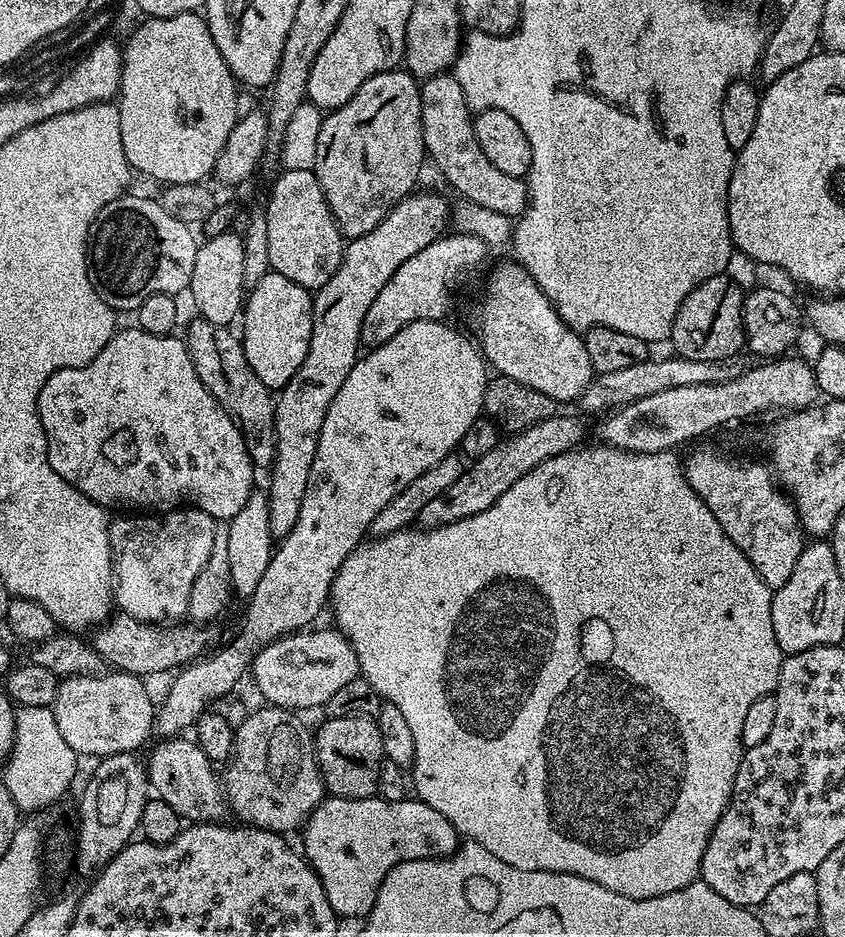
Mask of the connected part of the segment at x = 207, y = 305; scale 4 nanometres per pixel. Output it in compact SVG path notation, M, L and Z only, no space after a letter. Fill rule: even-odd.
M227 231L217 236L208 236L197 247L194 258L194 274L190 278L187 291L192 292L199 319L215 324L231 325L232 319L241 315L246 299L246 289L242 278L242 250L244 238L239 232Z

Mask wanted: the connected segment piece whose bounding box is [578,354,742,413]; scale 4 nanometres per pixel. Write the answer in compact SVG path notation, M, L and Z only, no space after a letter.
M675 354L669 355L669 360L655 360L649 358L643 364L638 366L630 366L627 370L610 370L609 372L601 372L593 375L591 382L588 383L588 388L580 395L578 404L588 412L600 412L605 410L615 410L623 405L634 402L638 398L646 398L646 394L658 394L662 390L674 390L674 386L702 386L703 384L721 384L727 380L732 380L740 375L742 365L739 364L739 359L731 360L685 360L683 356Z

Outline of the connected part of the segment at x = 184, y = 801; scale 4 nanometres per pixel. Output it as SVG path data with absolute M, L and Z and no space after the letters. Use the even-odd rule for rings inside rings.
M164 738L160 745L146 756L146 771L151 791L184 822L220 822L225 819L226 797L221 777L215 772L213 761L202 754L195 739Z

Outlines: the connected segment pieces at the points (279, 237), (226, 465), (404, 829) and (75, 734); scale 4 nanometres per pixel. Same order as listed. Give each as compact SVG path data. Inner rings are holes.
M290 169L281 171L281 176L272 184L272 193L268 196L268 205L262 208L266 218L266 238L270 242L270 269L282 274L282 278L290 278L290 282L298 282L298 286L315 290L326 286L330 278L338 270L344 257L345 237L340 234L334 214L326 202L326 194L322 194L322 186L318 182L313 169Z
M139 326L131 327L121 327L116 331L110 338L110 342L106 342L103 350L86 366L58 370L42 386L42 390L38 394L38 414L40 415L40 425L46 434L50 466L54 466L54 470L58 474L62 474L62 478L66 478L66 482L70 482L70 486L74 486L79 492L86 494L86 498L102 505L105 510L113 510L112 508L120 508L116 510L151 510L153 513L159 514L187 506L210 514L217 522L232 520L234 514L238 514L238 510L242 510L242 506L246 506L246 502L252 497L254 491L254 485L252 485L254 469L250 454L246 450L244 433L240 431L230 413L213 398L210 390L206 390L206 386L202 386L202 382L194 370L194 362L188 353L188 345L181 337L179 340L179 335L155 336L144 332Z
M329 795L304 821L303 832L302 852L326 890L326 902L330 902L337 917L344 919L345 916L348 920L355 916L367 917L386 874L394 866L411 860L451 856L462 843L452 817L443 816L434 806L419 798L390 802L380 799L379 795L365 800Z
M119 670L109 671L107 674L101 674L98 676L70 676L60 680L60 685L58 686L58 692L56 694L56 701L52 703L52 713L54 718L58 722L58 730L62 733L62 738L66 738L66 746L70 746L78 753L81 757L84 756L96 756L95 758L103 758L106 756L113 756L119 752L131 752L135 753L136 748L140 748L148 740L148 735L153 735L154 725L156 723L157 709L152 708L152 696L148 693L148 688L143 679L138 676L132 676L129 672L122 672Z

